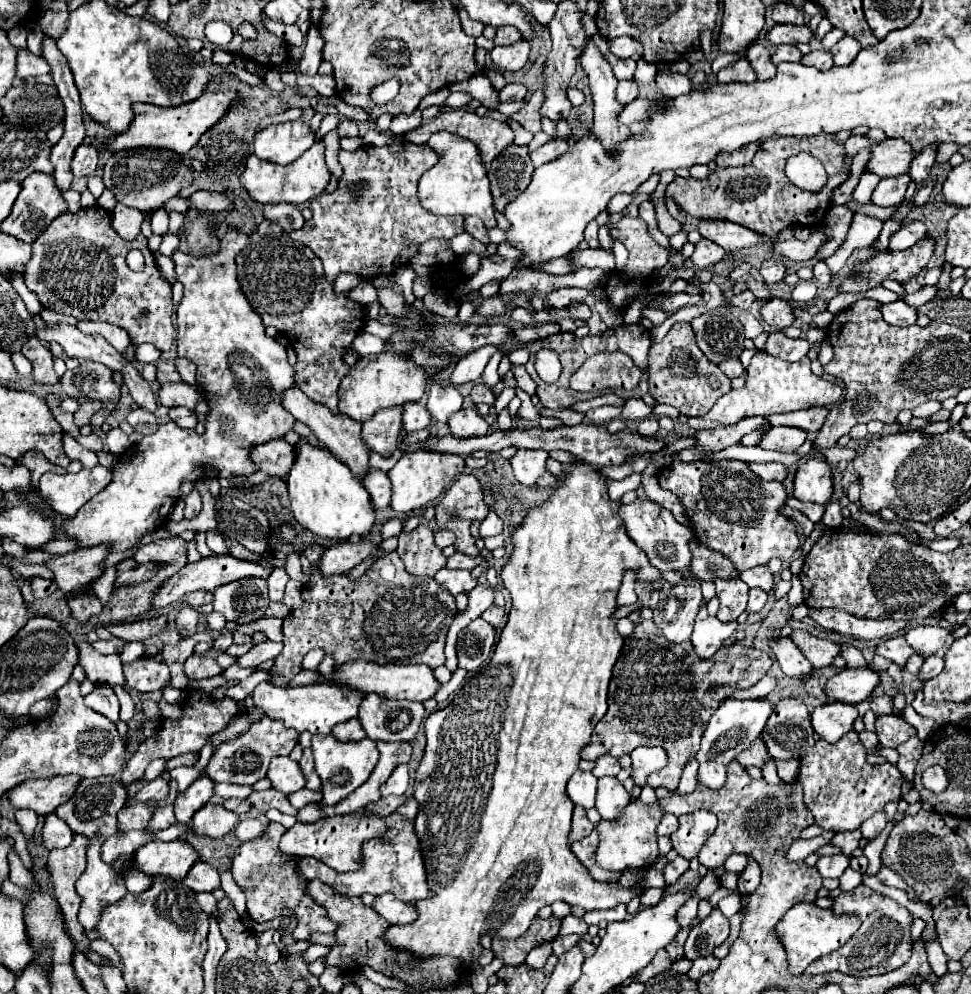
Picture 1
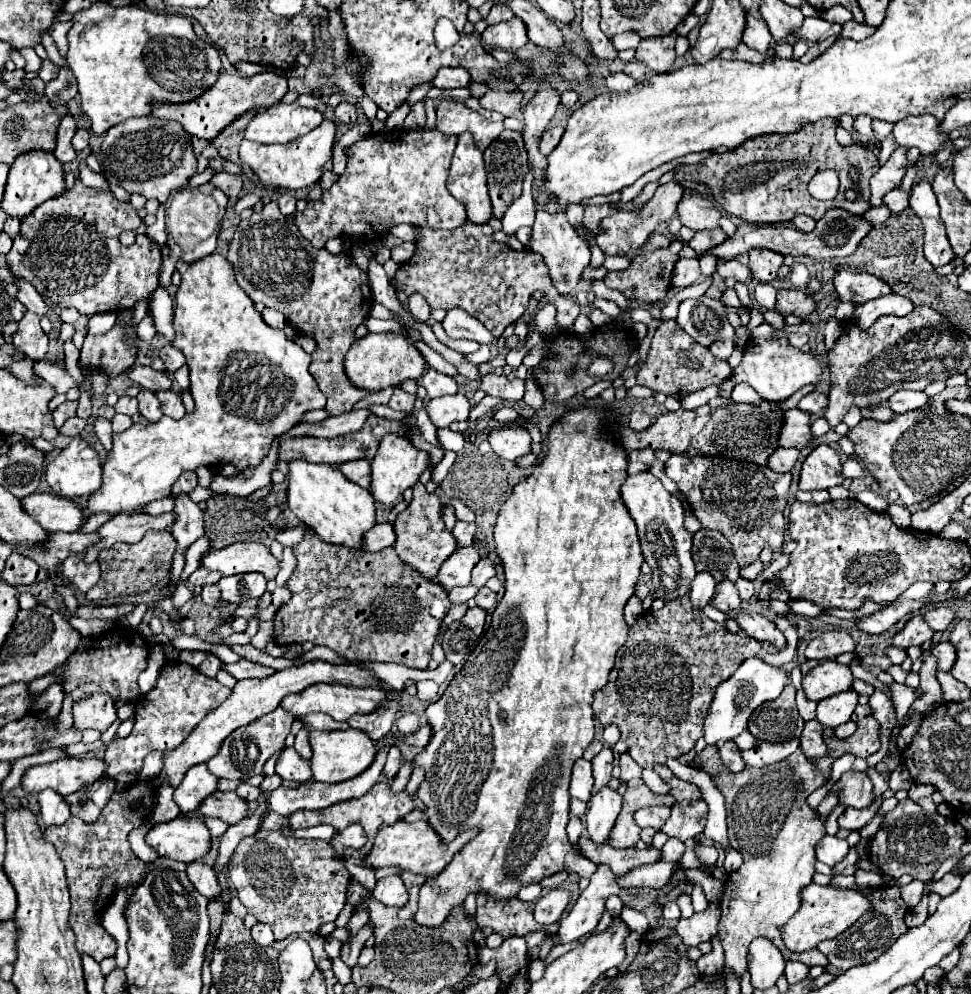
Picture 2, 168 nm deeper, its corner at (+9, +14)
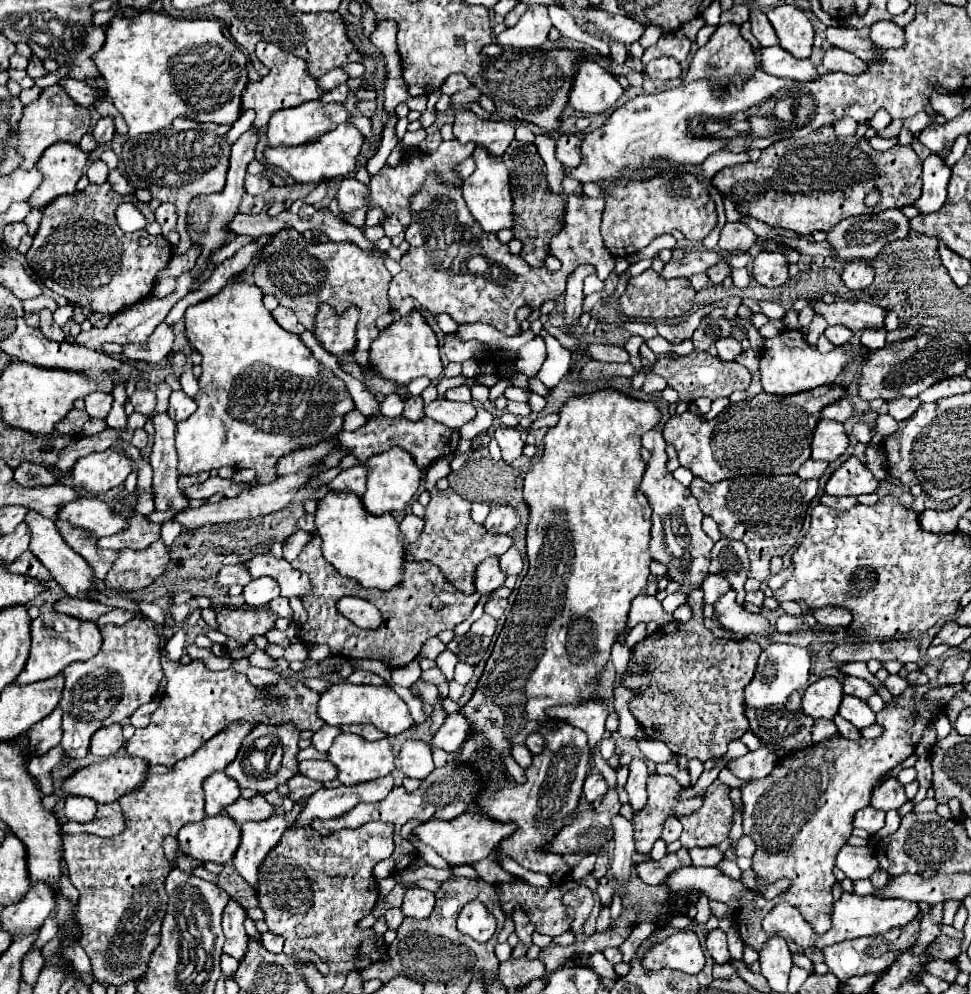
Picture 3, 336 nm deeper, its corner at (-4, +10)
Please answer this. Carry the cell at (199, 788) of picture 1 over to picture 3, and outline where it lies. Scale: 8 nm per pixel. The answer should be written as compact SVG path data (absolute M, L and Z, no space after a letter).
M222 771L210 775L204 781L204 811L208 817L220 815L224 811L224 807L228 807L230 803L234 803L240 797L240 787L234 779L226 777Z

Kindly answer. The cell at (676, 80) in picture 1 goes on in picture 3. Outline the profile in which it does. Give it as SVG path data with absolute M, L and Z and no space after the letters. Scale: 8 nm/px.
M672 33L672 35L662 35L656 45L648 47L642 55L642 63L650 63L660 57L674 57L678 63L684 63L688 53L690 53L692 41L682 33Z

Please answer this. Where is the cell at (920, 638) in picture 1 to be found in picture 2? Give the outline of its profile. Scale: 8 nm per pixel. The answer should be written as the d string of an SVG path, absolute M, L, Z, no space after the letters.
M931 607L931 609L927 609L927 611L923 613L923 617L927 619L927 623L929 623L935 631L945 631L945 629L953 623L955 613L953 613L953 609L949 609L949 607Z

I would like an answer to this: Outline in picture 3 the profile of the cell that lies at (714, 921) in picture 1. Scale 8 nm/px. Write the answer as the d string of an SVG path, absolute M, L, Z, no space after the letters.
M714 929L706 935L706 949L716 963L728 963L730 961L730 953L726 947L726 933L722 929Z

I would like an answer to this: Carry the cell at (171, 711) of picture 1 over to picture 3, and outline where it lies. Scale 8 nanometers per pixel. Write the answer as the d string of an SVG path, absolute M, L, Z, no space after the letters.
M201 608L196 609L192 614L188 616L188 619L176 629L174 637L166 643L166 655L170 661L180 661L180 657L184 655L184 643L186 643L186 631L197 624L198 619L201 618Z

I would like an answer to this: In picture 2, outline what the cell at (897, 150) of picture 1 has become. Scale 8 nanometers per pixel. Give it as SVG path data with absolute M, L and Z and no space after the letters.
M929 115L905 117L893 129L893 137L901 147L917 147L921 155L935 155L943 143L949 141L949 133L939 131L941 121Z

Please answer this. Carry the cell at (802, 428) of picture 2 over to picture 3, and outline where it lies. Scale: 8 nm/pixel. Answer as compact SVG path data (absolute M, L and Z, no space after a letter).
M820 419L814 429L812 439L812 459L818 461L834 461L848 447L848 437L844 433L842 423Z

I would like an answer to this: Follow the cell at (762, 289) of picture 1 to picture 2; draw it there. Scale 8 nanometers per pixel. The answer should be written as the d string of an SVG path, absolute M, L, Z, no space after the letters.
M727 259L717 263L717 273L721 277L733 277L735 281L747 281L749 279L749 269L739 261L739 259Z

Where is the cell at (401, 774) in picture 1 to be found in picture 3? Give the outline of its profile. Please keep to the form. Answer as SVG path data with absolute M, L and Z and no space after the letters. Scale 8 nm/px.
M406 741L398 753L402 773L410 779L424 779L432 769L432 751L424 741Z

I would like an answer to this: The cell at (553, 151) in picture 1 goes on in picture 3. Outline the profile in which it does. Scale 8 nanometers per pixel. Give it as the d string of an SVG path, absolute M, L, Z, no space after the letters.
M562 133L556 141L556 157L562 165L574 169L580 161L580 135L578 133Z

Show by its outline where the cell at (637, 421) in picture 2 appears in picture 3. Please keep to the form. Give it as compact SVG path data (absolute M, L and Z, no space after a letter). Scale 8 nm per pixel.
M658 427L644 433L642 445L652 451L652 459L646 465L644 479L640 483L642 493L650 501L652 507L652 541L650 555L658 563L668 567L668 579L678 585L700 585L708 577L710 565L710 549L714 541L702 531L702 511L692 493L682 487L668 471L666 471L666 443Z

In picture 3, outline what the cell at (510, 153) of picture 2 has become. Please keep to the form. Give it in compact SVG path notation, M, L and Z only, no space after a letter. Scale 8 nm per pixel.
M512 141L504 153L504 165L510 171L510 189L514 199L514 237L522 241L520 255L528 265L542 267L544 257L548 255L550 239L562 229L558 225L558 217L564 215L564 201L558 201L554 193L550 193L546 185L546 167L542 165L542 157L534 143Z

